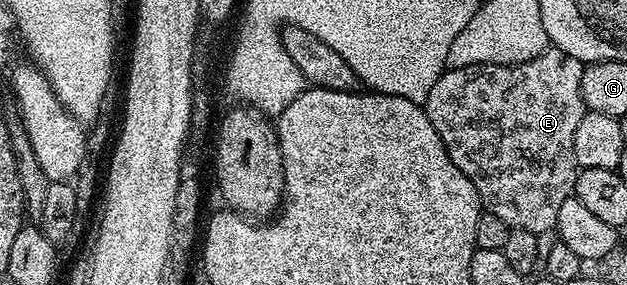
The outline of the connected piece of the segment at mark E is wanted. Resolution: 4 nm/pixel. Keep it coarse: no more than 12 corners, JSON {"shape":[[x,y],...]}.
{"shape":[[584,63],[448,68],[429,124],[486,213],[574,195]]}

